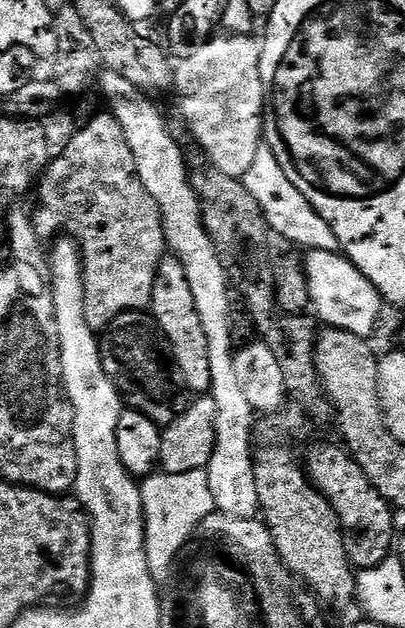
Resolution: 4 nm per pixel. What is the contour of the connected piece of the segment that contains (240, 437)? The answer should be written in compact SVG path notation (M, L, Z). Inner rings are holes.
M104 69L99 72L98 81L99 77L99 94L105 104L108 102L107 110L116 118L118 125L122 125L122 133L126 133L126 145L130 145L130 153L134 153L138 177L142 177L146 193L154 197L160 210L167 250L178 261L182 261L182 269L186 269L186 281L190 281L194 305L206 333L212 386L210 398L218 405L216 444L206 468L210 493L214 493L216 511L221 515L251 519L260 509L258 489L254 481L254 412L244 390L240 388L234 370L236 351L232 347L233 288L218 257L214 241L204 228L200 199L188 180L184 148L176 143L176 138L168 128L166 115L155 107L156 103L151 98L135 88L126 77L122 77L121 73Z

